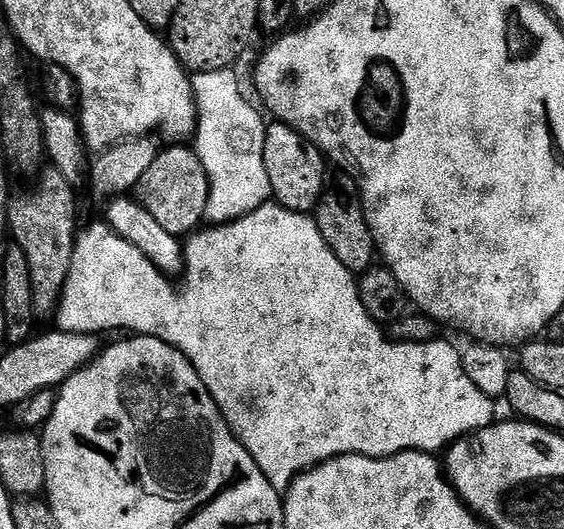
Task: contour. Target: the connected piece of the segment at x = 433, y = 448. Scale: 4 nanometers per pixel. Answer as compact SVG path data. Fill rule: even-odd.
M268 201L261 208L255 209L254 212L247 213L231 223L222 223L220 225L209 225L204 229L198 230L196 233L188 236L187 242L183 247L183 278L180 280L181 288L178 289L176 282L171 281L170 276L162 275L159 269L155 269L155 265L151 265L151 261L147 261L147 257L139 249L135 249L135 245L131 245L131 241L127 241L123 237L119 237L110 229L109 224L104 221L93 223L89 228L82 230L77 236L77 244L73 246L73 256L71 257L71 269L67 273L67 285L63 285L63 293L61 299L57 302L57 310L55 312L56 330L66 331L67 333L83 333L84 335L100 336L101 331L121 331L117 333L132 333L133 335L146 335L147 337L155 337L159 341L163 341L167 345L171 345L179 353L183 353L183 357L187 357L187 361L191 361L191 365L195 369L195 373L199 373L199 377L203 381L203 385L207 385L207 389L211 393L211 397L215 401L215 405L219 409L219 413L227 421L227 425L231 429L231 433L243 445L243 449L247 449L247 453L251 453L251 457L255 457L255 465L259 465L259 469L263 469L263 477L267 477L267 481L271 481L271 485L282 493L289 490L289 486L298 479L303 472L311 470L319 463L326 463L328 459L335 457L343 457L344 455L362 455L363 457L371 457L372 459L386 459L392 455L398 455L404 451L428 451L430 453L441 453L448 448L449 444L457 442L465 435L471 435L475 431L482 431L485 427L489 427L495 422L493 415L493 407L495 400L487 393L483 393L483 389L479 389L475 385L475 381L471 381L471 377L467 377L467 373L463 369L463 361L461 360L461 351L453 348L451 344L444 343L441 337L433 340L432 343L395 343L388 338L383 330L382 324L377 323L369 316L367 309L363 309L363 301L359 297L359 289L357 288L358 280L352 271L348 271L343 265L343 261L339 261L339 257L335 257L335 253L331 253L331 249L327 249L327 241L323 241L323 233L319 233L316 218L312 214L292 211L286 207L282 207L276 201Z

